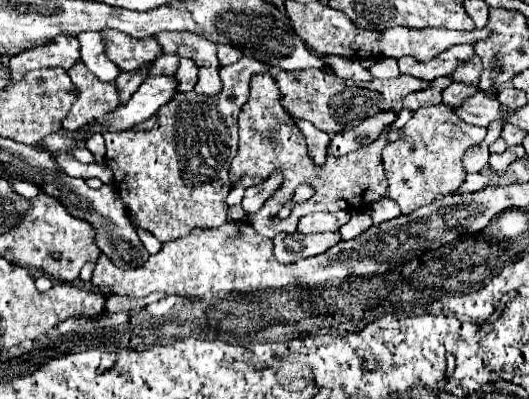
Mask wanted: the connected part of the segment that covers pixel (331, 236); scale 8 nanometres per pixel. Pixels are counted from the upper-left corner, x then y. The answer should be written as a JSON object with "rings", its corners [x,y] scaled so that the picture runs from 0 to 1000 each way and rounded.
{"rings":[[[616,581],[616,586],[526,586],[518,596],[518,642],[526,657],[563,657],[571,647],[586,647],[597,637],[616,632],[631,612],[639,612],[647,596],[639,581]]]}

